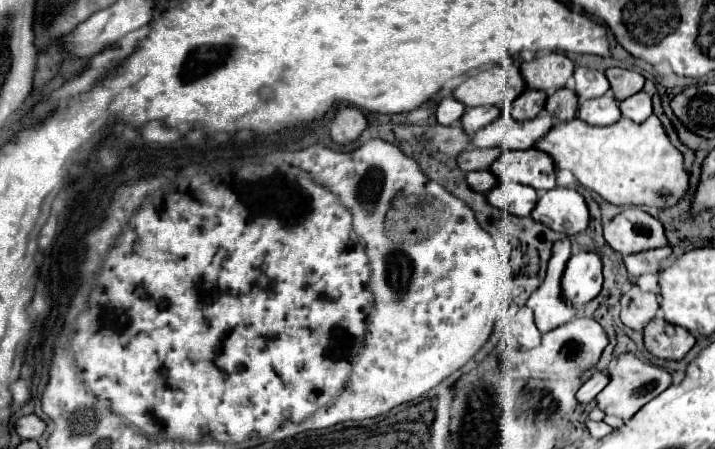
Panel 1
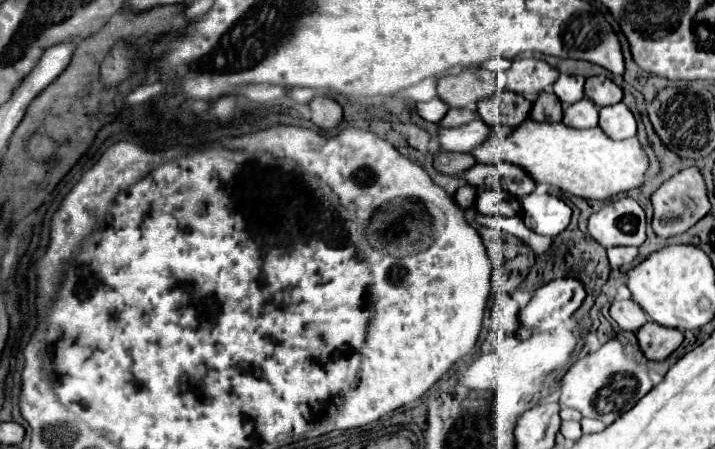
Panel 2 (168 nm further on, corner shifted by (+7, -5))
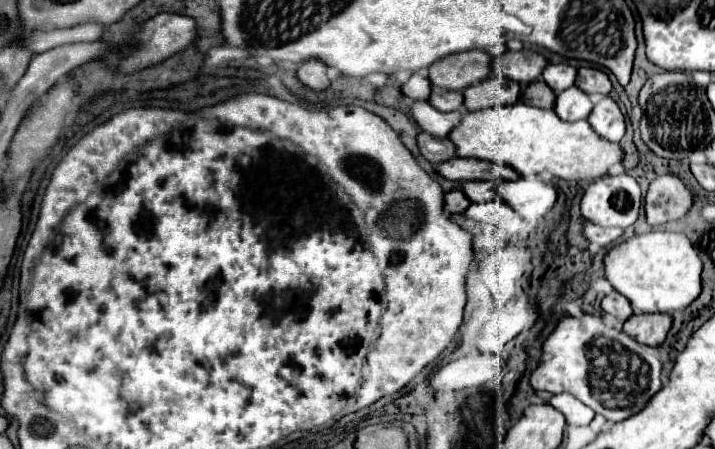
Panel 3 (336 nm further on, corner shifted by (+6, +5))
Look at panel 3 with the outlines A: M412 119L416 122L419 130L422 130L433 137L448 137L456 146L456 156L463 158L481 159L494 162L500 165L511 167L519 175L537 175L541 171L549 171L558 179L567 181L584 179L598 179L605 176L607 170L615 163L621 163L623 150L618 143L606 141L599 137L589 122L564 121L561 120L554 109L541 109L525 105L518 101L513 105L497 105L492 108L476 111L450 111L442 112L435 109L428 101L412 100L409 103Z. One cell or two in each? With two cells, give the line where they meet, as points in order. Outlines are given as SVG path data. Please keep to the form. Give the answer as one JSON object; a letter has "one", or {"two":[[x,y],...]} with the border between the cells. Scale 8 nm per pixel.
{"A":{"two":[[463,111],[459,122],[448,133],[448,136]]}}

